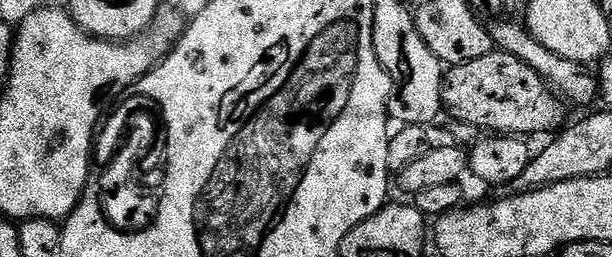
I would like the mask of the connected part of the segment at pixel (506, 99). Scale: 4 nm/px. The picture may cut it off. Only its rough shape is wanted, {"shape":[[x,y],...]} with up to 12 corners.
{"shape":[[498,48],[446,71],[443,109],[499,136],[550,135],[568,107]]}

